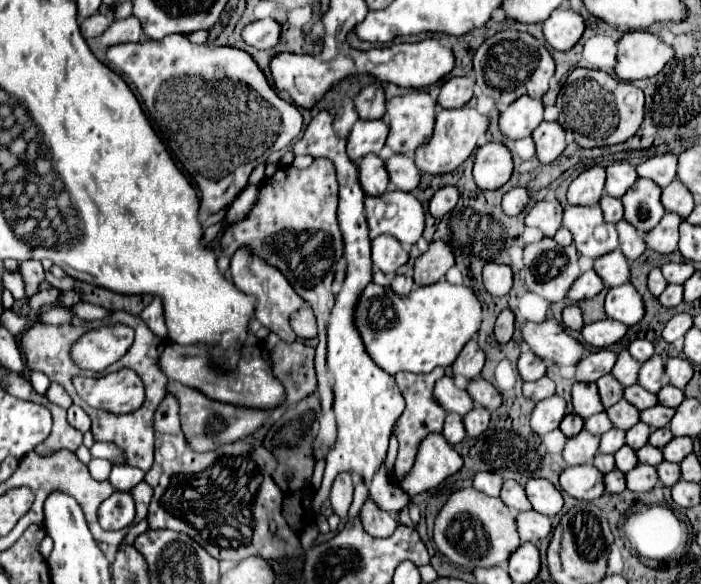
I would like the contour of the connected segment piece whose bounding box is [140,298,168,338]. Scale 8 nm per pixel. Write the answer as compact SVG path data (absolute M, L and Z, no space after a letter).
M154 298L150 302L150 306L146 306L140 314L140 318L146 322L146 326L158 336L158 338L166 338L166 326L164 326L164 312L162 312L162 302L160 298Z

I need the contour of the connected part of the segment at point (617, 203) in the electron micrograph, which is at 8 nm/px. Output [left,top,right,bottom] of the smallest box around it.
[600,196,624,224]

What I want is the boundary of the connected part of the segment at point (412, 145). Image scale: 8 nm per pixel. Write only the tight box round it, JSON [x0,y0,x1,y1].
[386,92,436,156]

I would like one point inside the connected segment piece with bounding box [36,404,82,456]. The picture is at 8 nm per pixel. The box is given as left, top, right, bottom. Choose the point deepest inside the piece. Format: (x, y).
(63, 435)

